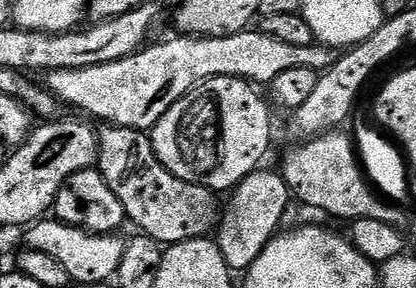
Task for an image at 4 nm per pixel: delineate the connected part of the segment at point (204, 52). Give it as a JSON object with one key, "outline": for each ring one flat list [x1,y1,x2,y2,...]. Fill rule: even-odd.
{"outline":[[259,31,235,33,229,37,176,35,173,41,151,45,141,49,139,53,133,53,132,56,118,59,114,63,102,63,85,69,53,69,47,74,46,89,58,102,65,106,73,105,74,108,97,117,100,123,151,131,158,123,158,119,162,119,162,115,166,115,166,111,170,111,170,107,178,103,178,99,187,95,199,82,209,81,211,77,238,77,249,83,257,83,256,81,270,83,278,79,282,71,294,71,294,67,306,67,317,71,329,69,334,67,334,63,338,63,338,59,342,56,341,50,332,45,282,43,282,39,274,39]]}

